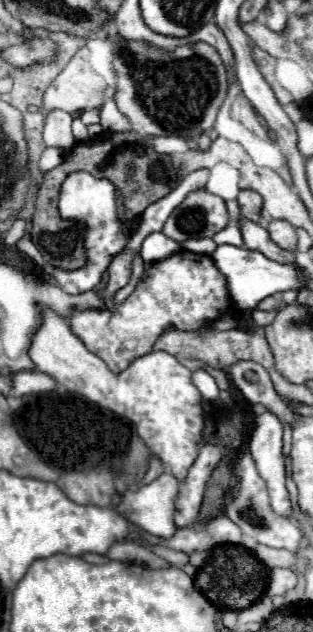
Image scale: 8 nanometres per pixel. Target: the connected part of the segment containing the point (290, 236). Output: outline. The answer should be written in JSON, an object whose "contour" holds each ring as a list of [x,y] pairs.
{"contour":[[[272,220],[268,226],[270,238],[284,250],[296,250],[296,228],[292,224],[288,224],[286,220]]]}

